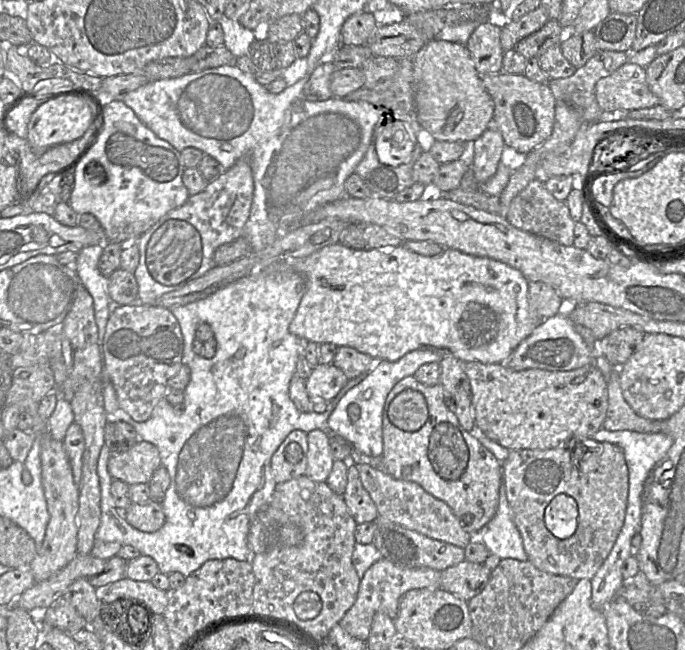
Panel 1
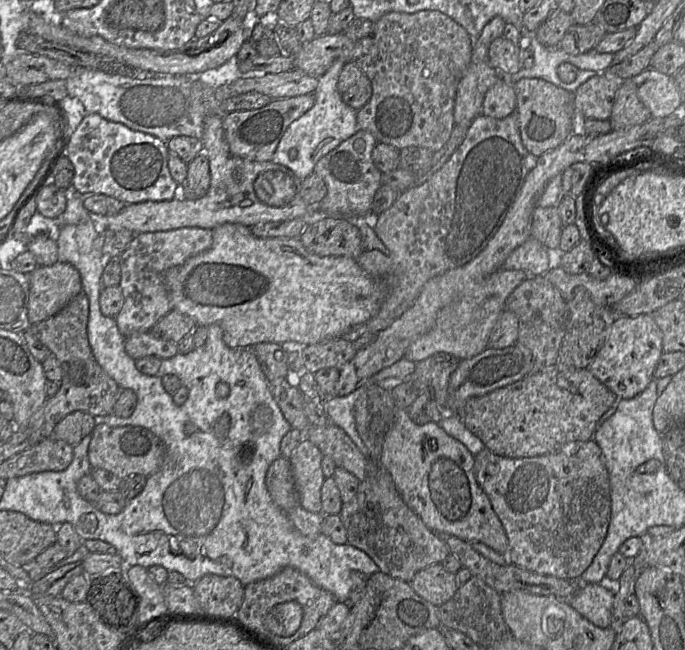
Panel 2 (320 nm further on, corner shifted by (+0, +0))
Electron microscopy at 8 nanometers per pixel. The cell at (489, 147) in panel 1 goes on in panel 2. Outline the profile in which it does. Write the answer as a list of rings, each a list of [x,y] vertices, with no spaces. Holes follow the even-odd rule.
[[[501,77],[486,93],[482,114],[502,119],[516,111],[517,97],[514,84],[509,77]]]

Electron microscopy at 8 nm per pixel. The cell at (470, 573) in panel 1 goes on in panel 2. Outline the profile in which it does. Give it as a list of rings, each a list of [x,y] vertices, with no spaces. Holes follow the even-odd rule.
[[[434,564],[418,571],[410,585],[417,595],[435,606],[447,602],[458,589],[456,574],[447,571],[442,564]]]

